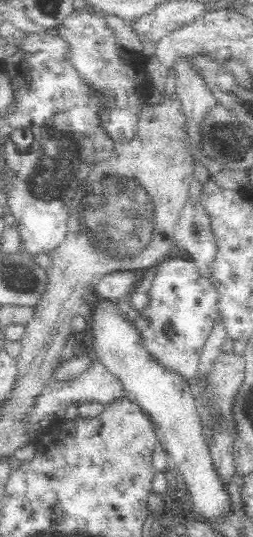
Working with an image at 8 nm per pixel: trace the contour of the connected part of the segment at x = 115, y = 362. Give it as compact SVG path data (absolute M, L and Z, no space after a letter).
M97 300L93 307L95 311L91 318L96 358L123 381L126 397L138 404L154 421L157 438L168 454L167 468L184 479L192 498L194 516L207 520L231 510L230 496L215 475L187 380L149 359L149 354L137 343L135 327L125 315L117 313L114 303Z

